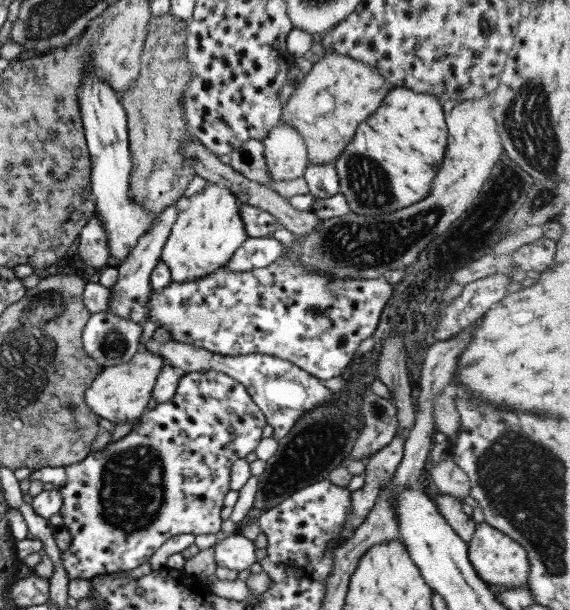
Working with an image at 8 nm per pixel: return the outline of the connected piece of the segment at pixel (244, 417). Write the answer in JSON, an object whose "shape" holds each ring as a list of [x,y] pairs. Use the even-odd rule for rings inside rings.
{"shape":[[[217,371],[189,372],[183,374],[177,389],[173,393],[172,400],[163,404],[156,404],[154,408],[146,409],[141,415],[138,423],[129,430],[129,433],[121,437],[119,441],[107,442],[106,445],[96,452],[90,451],[80,462],[63,467],[42,467],[33,470],[26,479],[29,481],[37,479],[41,482],[49,482],[55,488],[55,491],[61,495],[61,508],[58,514],[62,517],[62,526],[64,526],[71,538],[69,548],[65,552],[60,552],[61,565],[68,579],[86,579],[91,580],[103,574],[111,574],[119,571],[129,571],[139,567],[141,563],[147,562],[147,559],[161,547],[161,544],[169,537],[180,533],[191,533],[194,536],[206,533],[215,533],[220,530],[219,525],[222,521],[220,511],[222,501],[225,495],[230,491],[229,470],[231,464],[236,459],[241,459],[262,439],[262,429],[266,425],[264,415],[261,410],[253,404],[249,393],[245,392],[245,387],[237,383],[235,379],[223,375]]]}

